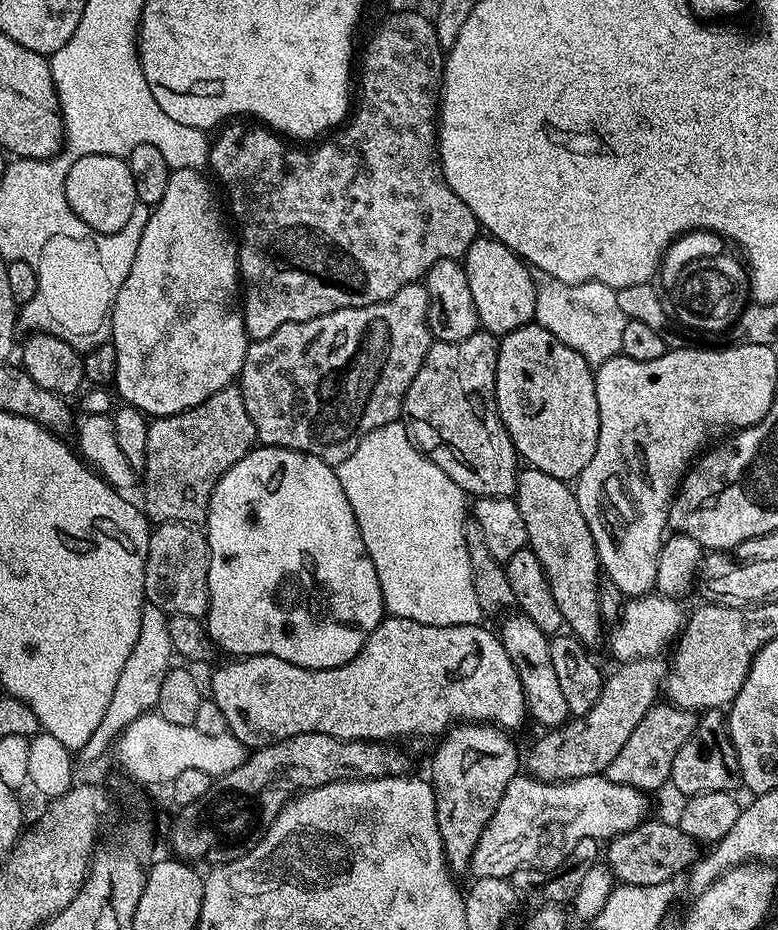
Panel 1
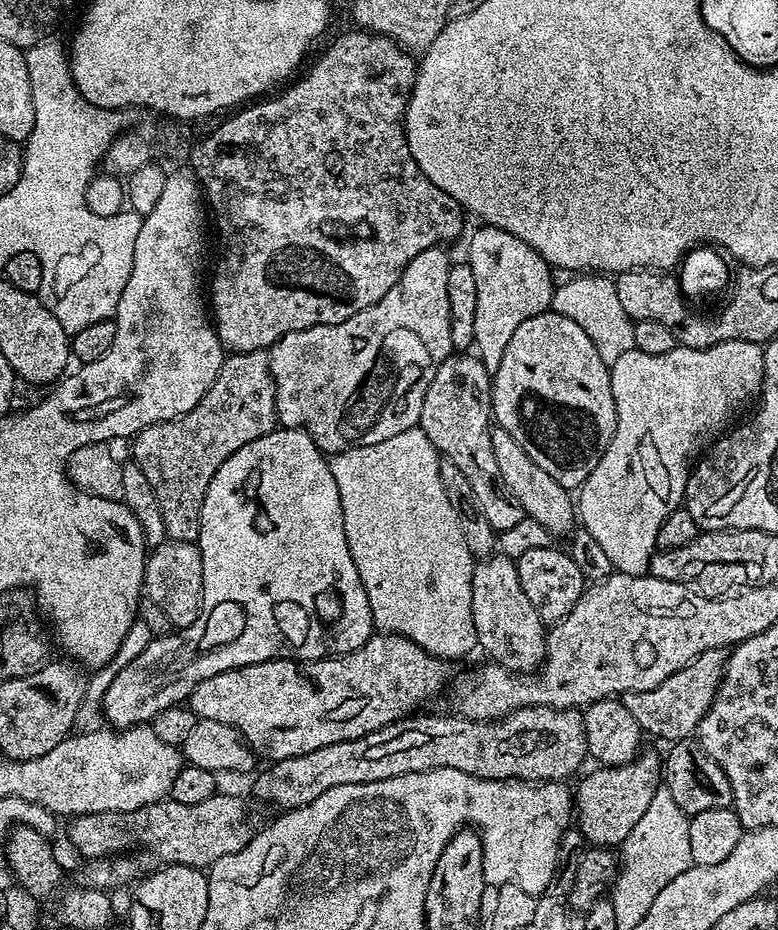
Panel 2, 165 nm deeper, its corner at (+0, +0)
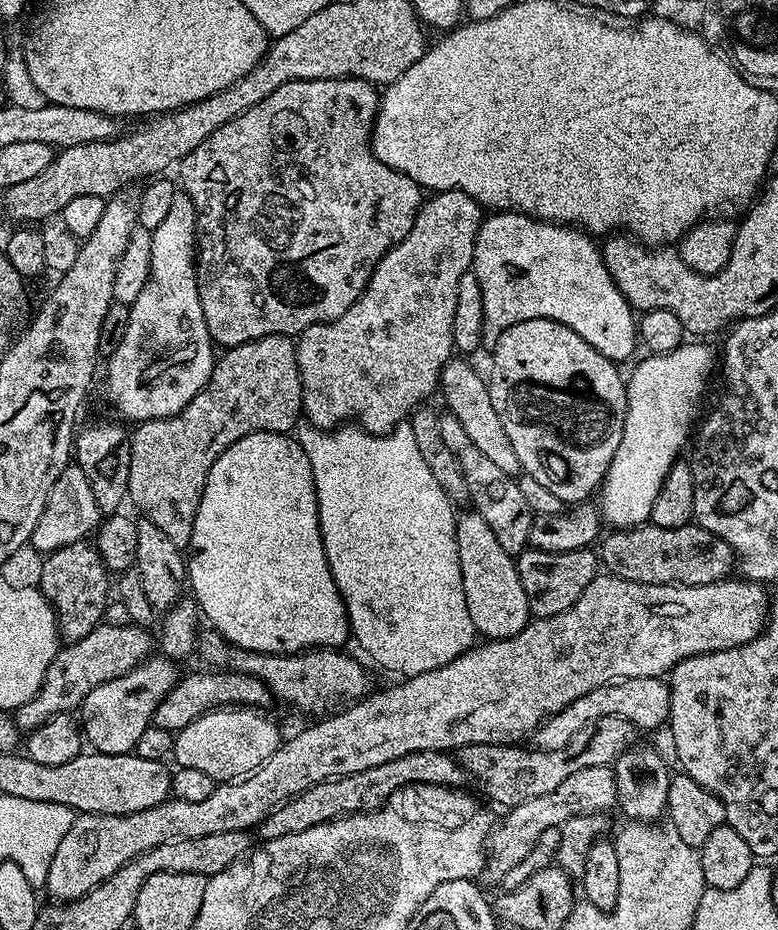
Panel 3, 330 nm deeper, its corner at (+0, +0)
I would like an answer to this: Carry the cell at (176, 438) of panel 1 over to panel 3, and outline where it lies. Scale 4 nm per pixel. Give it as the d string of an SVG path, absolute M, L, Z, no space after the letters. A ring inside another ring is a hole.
M263 336L257 340L246 342L242 346L234 346L227 349L223 353L224 357L217 359L212 366L212 373L208 379L208 384L199 392L192 401L185 406L181 412L173 416L167 416L161 420L146 420L135 425L136 429L131 429L128 445L130 446L130 478L128 479L127 499L133 500L138 507L141 508L143 517L154 522L158 526L158 530L162 530L162 534L166 534L166 538L170 538L170 542L174 542L174 546L178 546L181 550L187 549L192 542L194 534L194 518L198 514L198 502L202 502L202 490L206 486L206 478L210 474L210 470L214 466L214 462L218 462L218 458L228 449L234 442L238 442L238 438L242 438L251 432L282 432L291 433L293 429L301 423L304 403L302 402L302 378L298 370L298 358L296 357L296 340L291 336Z

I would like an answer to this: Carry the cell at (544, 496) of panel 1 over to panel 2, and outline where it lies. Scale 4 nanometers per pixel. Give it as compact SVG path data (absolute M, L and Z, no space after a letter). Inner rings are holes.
M493 427L491 438L494 459L498 462L502 482L505 489L512 492L516 501L522 506L524 515L534 518L534 522L544 526L552 537L560 538L564 535L567 537L578 524L573 497L572 500L568 497L571 496L569 489L554 482L554 478L550 478L550 474L546 474L546 470L542 470L542 466L538 466L538 462L534 462L534 458L530 458L530 454L526 454L526 450L522 450L522 446L518 446L515 438L506 434L504 428Z

